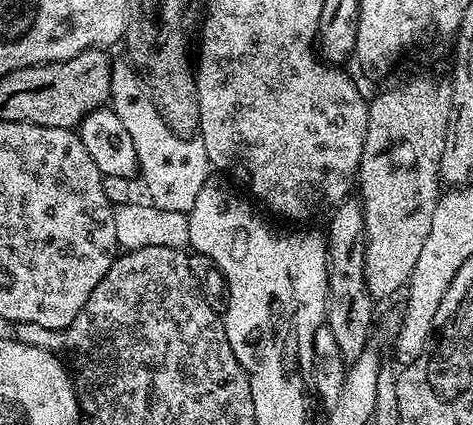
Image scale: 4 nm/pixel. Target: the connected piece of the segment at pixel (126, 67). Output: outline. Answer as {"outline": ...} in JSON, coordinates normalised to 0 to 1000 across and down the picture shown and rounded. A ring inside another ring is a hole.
{"outline":[[[245,141],[235,158],[230,247],[241,256],[247,280],[264,289],[264,308],[273,308],[273,327],[281,327],[298,419],[302,416],[304,431],[311,433],[311,454],[319,461],[317,480],[340,499],[402,504],[416,459],[442,426],[438,416],[442,381],[429,334],[412,327],[397,336],[374,318],[366,318],[366,308],[357,308],[332,252],[323,252],[302,191],[285,169],[285,155],[275,141],[258,141]]]}

